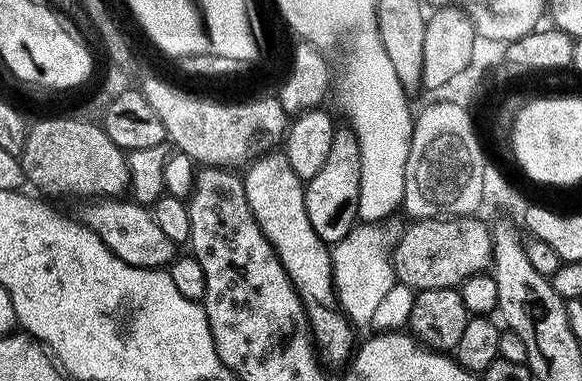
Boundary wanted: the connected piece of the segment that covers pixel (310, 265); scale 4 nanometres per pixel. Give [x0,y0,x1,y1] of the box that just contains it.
[242,149,355,364]

